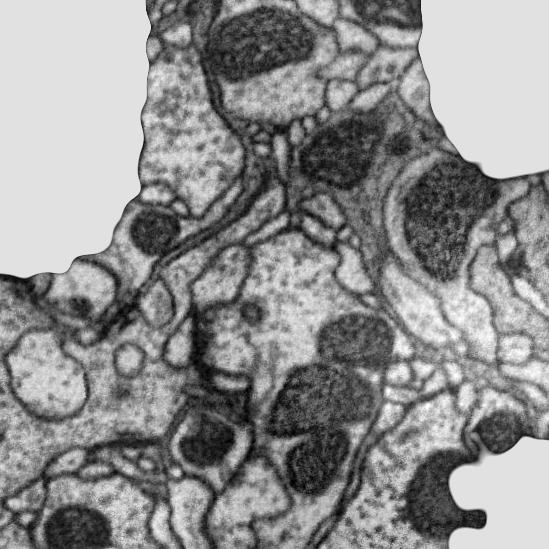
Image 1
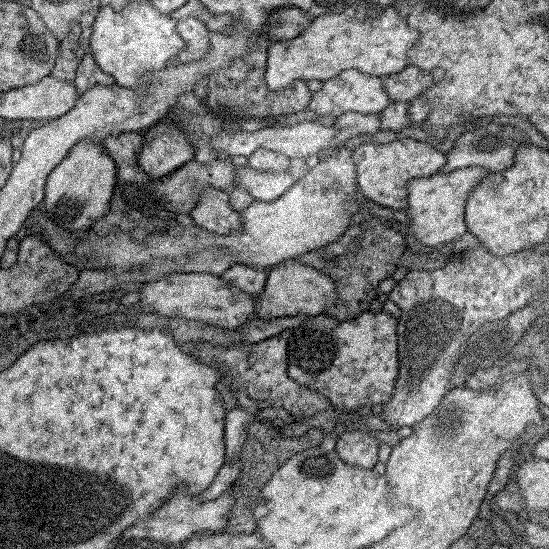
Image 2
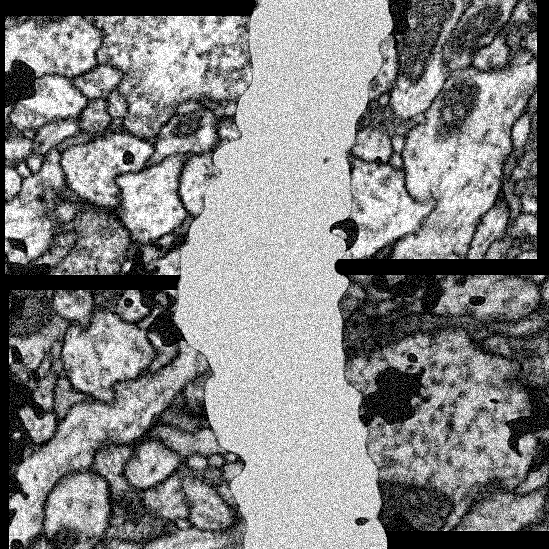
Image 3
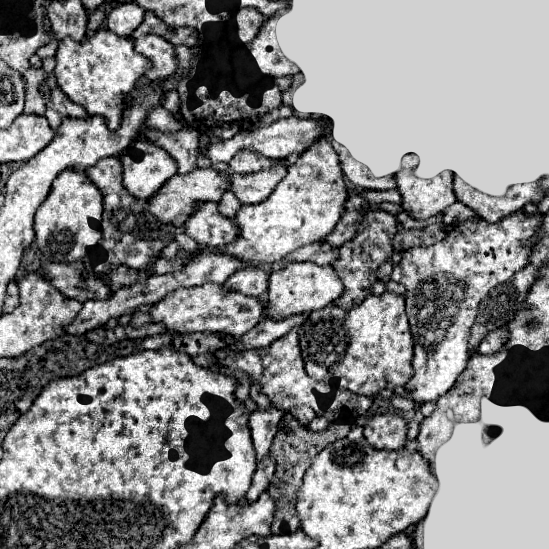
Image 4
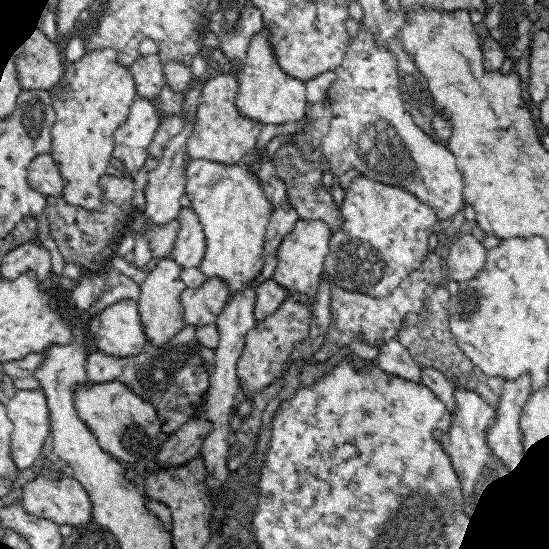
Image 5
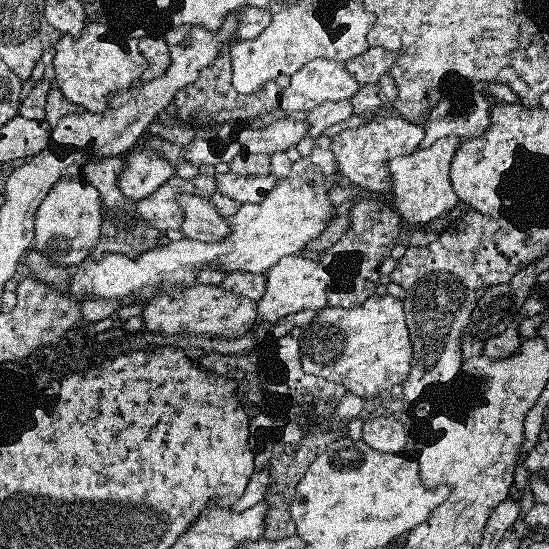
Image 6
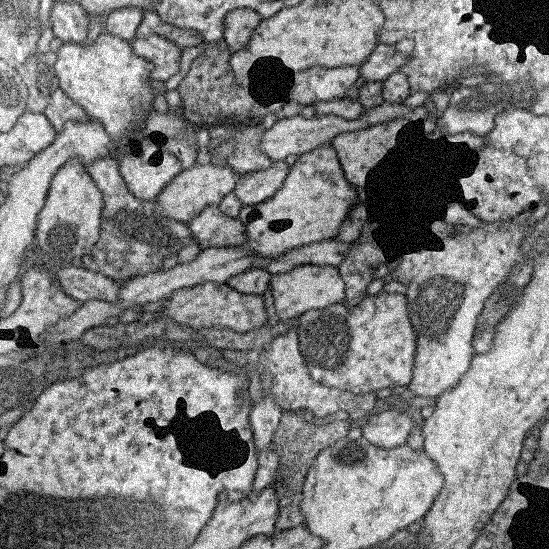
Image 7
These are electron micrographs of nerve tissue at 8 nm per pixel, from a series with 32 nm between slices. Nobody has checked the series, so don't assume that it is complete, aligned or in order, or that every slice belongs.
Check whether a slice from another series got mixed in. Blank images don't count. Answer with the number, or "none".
1

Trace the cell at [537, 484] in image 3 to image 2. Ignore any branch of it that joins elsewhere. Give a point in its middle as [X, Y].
[229, 472]

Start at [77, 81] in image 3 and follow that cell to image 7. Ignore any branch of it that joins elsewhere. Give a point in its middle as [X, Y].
[386, 60]

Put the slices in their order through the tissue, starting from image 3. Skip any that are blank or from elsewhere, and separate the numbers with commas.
3, 6, 2, 4, 5, 7

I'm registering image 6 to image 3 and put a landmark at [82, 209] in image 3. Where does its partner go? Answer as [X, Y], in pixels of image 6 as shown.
[352, 193]

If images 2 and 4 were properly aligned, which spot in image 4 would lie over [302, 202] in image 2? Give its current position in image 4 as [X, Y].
[290, 198]

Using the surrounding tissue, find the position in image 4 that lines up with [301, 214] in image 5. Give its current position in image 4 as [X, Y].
[340, 266]

